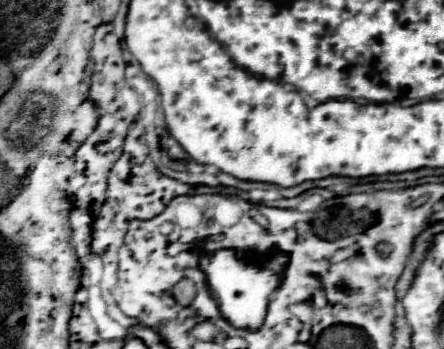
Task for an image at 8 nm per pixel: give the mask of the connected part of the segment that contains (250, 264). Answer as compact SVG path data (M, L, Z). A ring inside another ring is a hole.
M219 250L215 254L203 254L199 266L207 274L207 282L219 298L221 314L237 328L259 328L259 324L263 324L263 316L267 314L269 294L279 286L279 270L285 262L287 254L279 250L265 258L247 258L247 262L239 260L231 250Z

